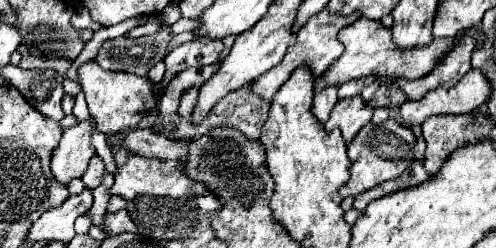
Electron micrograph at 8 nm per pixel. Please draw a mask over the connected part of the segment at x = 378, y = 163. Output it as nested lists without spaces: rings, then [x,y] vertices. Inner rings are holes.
[[[393,118],[385,120],[379,126],[367,124],[365,128],[361,128],[361,132],[347,146],[347,154],[349,154],[351,162],[353,162],[353,166],[351,166],[351,178],[349,178],[349,182],[339,190],[341,198],[363,194],[363,192],[379,186],[385,180],[401,176],[415,162],[413,148],[415,148],[415,134],[409,128],[401,126]]]

